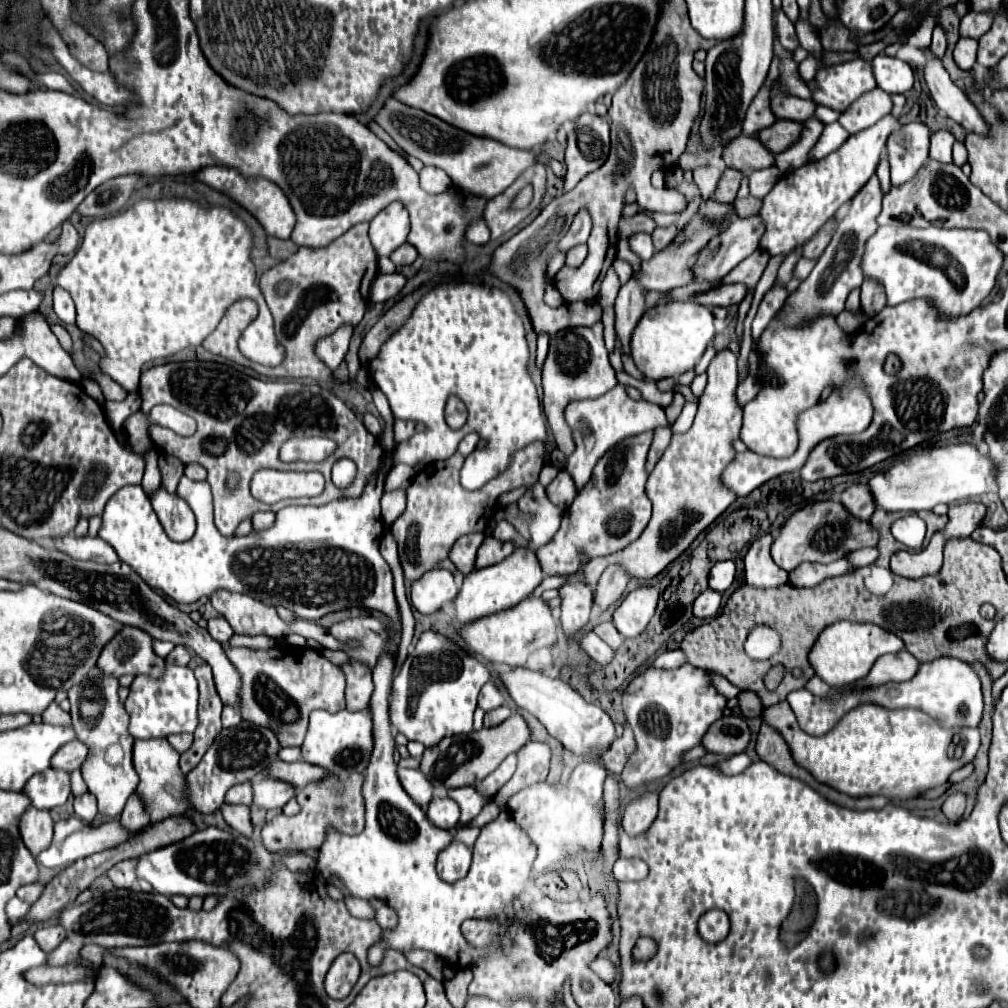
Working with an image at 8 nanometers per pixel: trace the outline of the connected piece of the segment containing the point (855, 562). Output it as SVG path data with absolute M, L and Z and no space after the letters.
M862 548L862 550L856 550L856 552L850 552L846 556L846 560L850 562L850 568L860 568L860 566L870 566L874 564L874 560L878 558L878 550L876 548Z

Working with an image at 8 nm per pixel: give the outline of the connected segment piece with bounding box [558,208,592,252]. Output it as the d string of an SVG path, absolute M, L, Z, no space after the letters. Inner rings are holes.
M582 208L582 210L578 210L578 214L574 216L574 222L572 222L568 234L560 240L558 250L566 250L566 252L568 252L572 246L586 242L588 236L590 236L590 230L592 230L590 212L588 212L586 208Z

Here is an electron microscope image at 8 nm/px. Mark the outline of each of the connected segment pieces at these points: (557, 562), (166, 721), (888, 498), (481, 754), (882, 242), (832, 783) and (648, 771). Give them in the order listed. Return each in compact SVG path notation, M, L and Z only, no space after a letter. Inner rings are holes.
M654 430L636 434L634 438L624 438L598 460L590 482L576 494L572 506L566 510L568 526L560 526L556 536L546 546L538 548L538 560L546 576L572 574L580 566L580 552L586 552L588 558L606 556L626 548L642 534L652 512L652 504L644 494L648 480L644 462L652 438Z
M166 664L166 672L160 680L152 680L148 676L136 676L130 694L126 698L126 712L130 716L130 734L134 738L160 738L170 734L192 734L198 724L198 716L194 712L198 702L198 682L194 672L184 666Z
M960 444L912 454L904 462L894 464L890 470L872 476L868 480L868 486L874 494L876 508L882 508L886 512L920 512L932 510L932 506L940 502L950 504L962 498L974 498L988 492L986 478L990 472L990 458L980 458L974 446Z
M514 714L500 726L482 728L470 734L450 736L432 748L426 748L420 762L420 770L426 774L426 778L430 778L432 786L436 788L442 786L450 790L450 788L460 788L460 786L474 786L480 780L484 780L490 772L494 772L508 754L518 752L528 742L528 738L530 738L530 730L524 718L520 714Z
M880 226L866 242L862 270L866 278L878 280L886 288L888 306L924 296L932 298L944 316L954 318L978 308L990 294L1002 258L1002 252L984 230Z
M786 700L764 708L760 718L784 738L798 766L812 772L818 782L854 798L874 794L882 794L890 800L918 798L922 792L944 784L954 770L972 762L978 752L978 728L956 730L954 744L954 730L944 730L920 710L902 708L888 712L888 722L874 726L874 710L864 708L868 706L858 706L844 714L826 736L802 732ZM952 744L954 754L950 754Z
M686 664L674 670L658 670L654 666L638 674L622 694L624 716L634 730L638 750L630 756L622 780L626 786L642 786L650 780L664 778L682 760L682 752L700 744L704 732L712 722L722 718L726 698L708 682L704 670Z

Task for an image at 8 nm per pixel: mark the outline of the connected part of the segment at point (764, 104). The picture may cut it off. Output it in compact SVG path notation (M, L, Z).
M766 80L762 90L756 94L754 102L748 106L746 118L744 118L744 124L742 124L742 134L754 136L754 134L758 134L758 130L768 128L770 124L776 122L776 118L770 110L770 84L772 82Z

